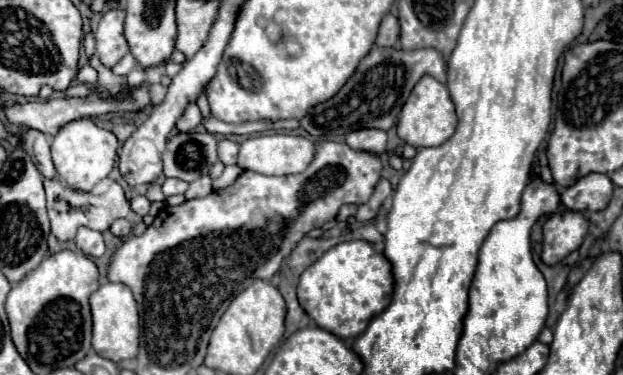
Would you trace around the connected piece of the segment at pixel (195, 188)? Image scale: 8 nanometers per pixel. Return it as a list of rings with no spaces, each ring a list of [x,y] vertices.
[[[202,175],[198,177],[196,181],[190,183],[188,191],[184,193],[186,199],[196,199],[196,197],[204,197],[204,195],[210,195],[214,189],[212,189],[212,179],[208,175]]]

